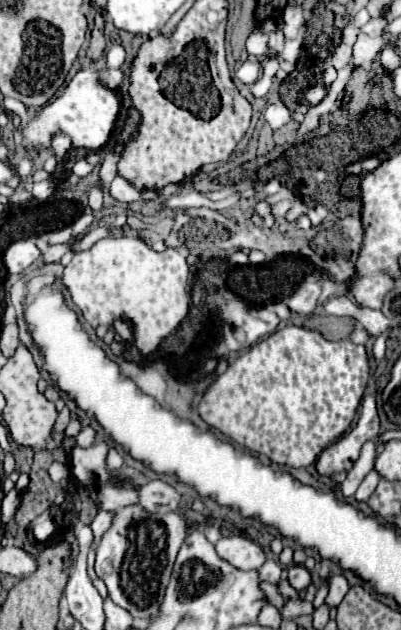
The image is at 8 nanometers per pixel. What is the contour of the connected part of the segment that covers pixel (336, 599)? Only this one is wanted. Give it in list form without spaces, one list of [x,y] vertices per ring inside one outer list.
[[[331,579],[331,587],[329,587],[329,595],[327,595],[327,605],[329,607],[337,607],[341,601],[343,601],[343,597],[347,595],[347,591],[349,591],[349,585],[347,585],[347,581],[345,579]]]

